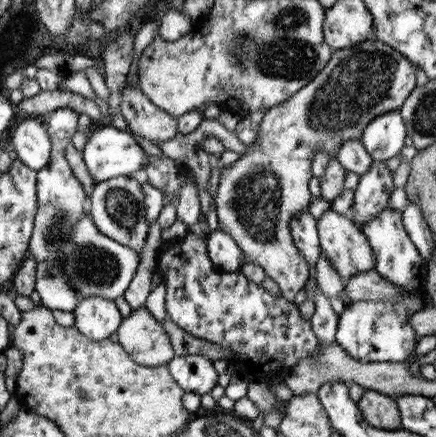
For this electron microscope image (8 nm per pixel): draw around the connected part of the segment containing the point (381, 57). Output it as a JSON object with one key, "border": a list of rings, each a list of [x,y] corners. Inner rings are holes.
{"border":[[[372,38],[346,46],[342,49],[333,50],[333,54],[328,58],[328,63],[324,65],[322,71],[320,71],[310,83],[306,83],[306,85],[301,89],[298,89],[296,93],[290,95],[286,101],[282,101],[282,104],[274,105],[272,108],[263,112],[263,117],[259,125],[255,128],[256,139],[254,139],[254,142],[246,146],[245,152],[239,155],[238,159],[236,159],[233,164],[221,169],[218,179],[218,189],[214,191],[214,211],[217,217],[217,229],[227,233],[227,235],[236,242],[238,249],[242,252],[243,260],[245,262],[256,263],[256,265],[259,265],[274,283],[277,283],[281,295],[287,300],[292,301],[297,291],[304,286],[306,279],[308,279],[309,265],[305,262],[303,255],[296,249],[296,246],[292,241],[289,232],[289,221],[293,219],[297,213],[307,211],[306,209],[310,203],[311,195],[307,183],[311,178],[311,161],[313,155],[318,152],[329,153],[329,156],[334,159],[342,142],[359,140],[364,127],[372,119],[378,117],[378,115],[381,115],[382,113],[400,108],[402,103],[406,101],[406,97],[408,97],[415,89],[416,76],[414,67],[416,66],[408,61],[408,59],[404,58],[400,53],[397,53],[395,49],[382,43],[382,41],[373,40]]]}

